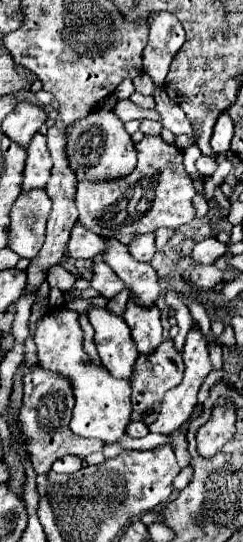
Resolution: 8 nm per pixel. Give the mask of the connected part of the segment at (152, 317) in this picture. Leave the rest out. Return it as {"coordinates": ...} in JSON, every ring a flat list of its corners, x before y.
{"coordinates":[[129,297,123,319,131,327,131,335,137,343,139,353,149,355,159,347,163,331,159,321,159,307,137,307,137,303,133,303,133,297]]}

